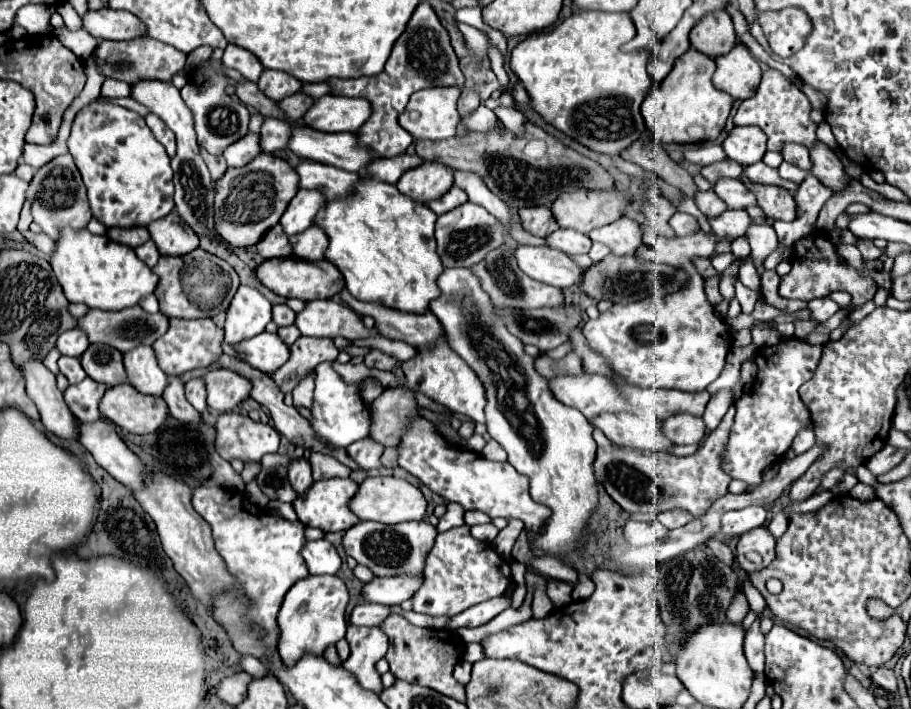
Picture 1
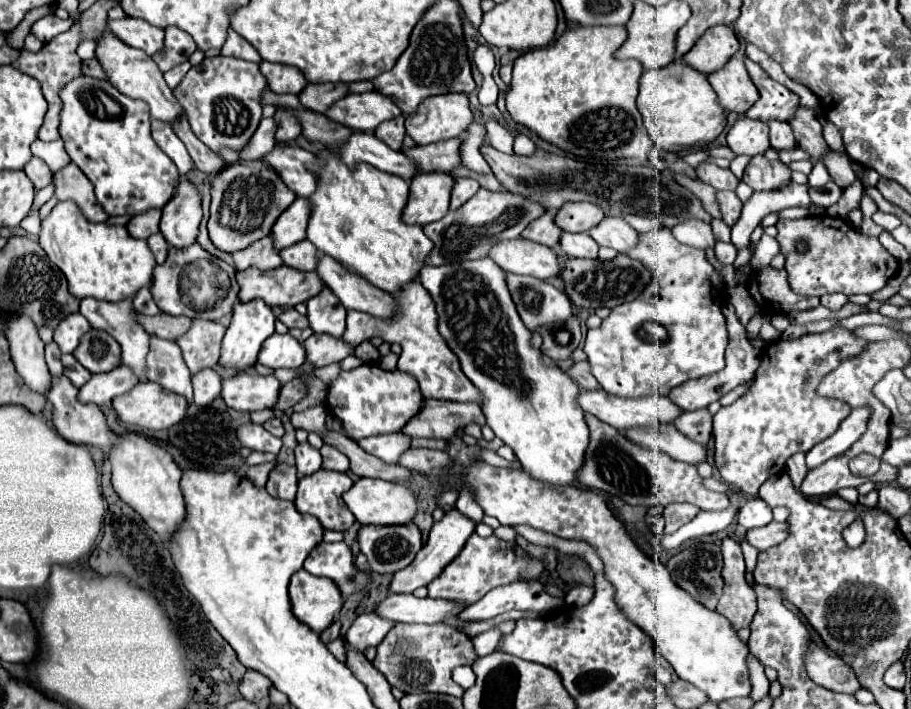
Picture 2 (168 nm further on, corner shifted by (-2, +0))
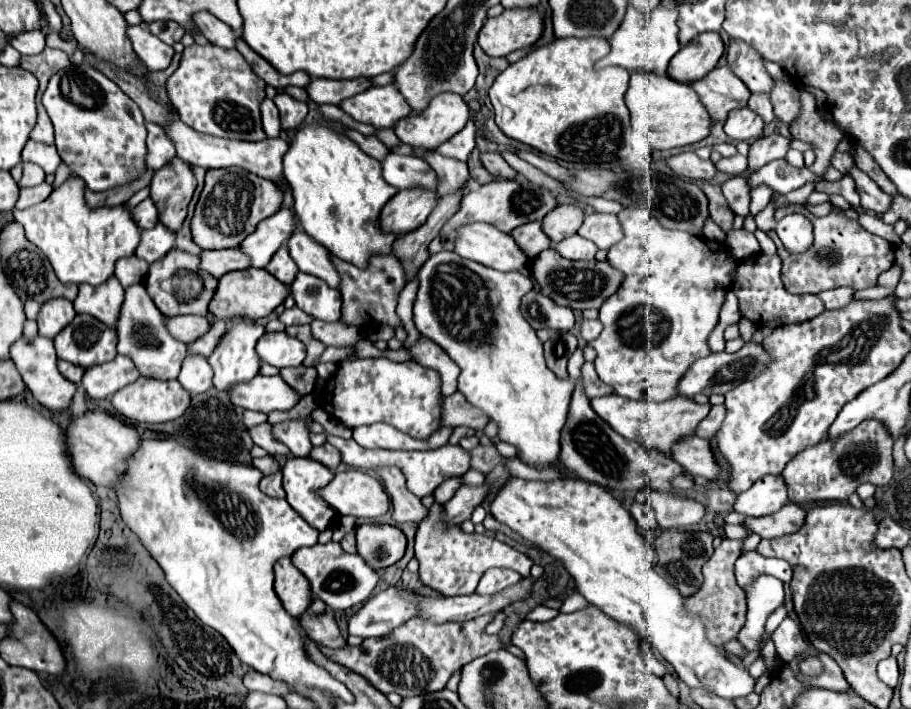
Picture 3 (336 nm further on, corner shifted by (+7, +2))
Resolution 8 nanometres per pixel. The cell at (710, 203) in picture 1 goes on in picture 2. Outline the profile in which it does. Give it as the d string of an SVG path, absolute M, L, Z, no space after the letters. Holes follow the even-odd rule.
M716 192L716 198L718 198L718 204L720 204L722 220L724 220L728 226L734 226L734 222L736 222L738 216L740 216L742 202L738 200L738 196L736 196L734 192Z

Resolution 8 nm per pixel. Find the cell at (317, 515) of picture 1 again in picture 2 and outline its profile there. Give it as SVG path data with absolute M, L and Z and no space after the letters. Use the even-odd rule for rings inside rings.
M318 470L300 480L296 494L296 510L318 518L318 522L328 530L348 530L356 518L344 506L342 494L352 488L352 478L342 472Z

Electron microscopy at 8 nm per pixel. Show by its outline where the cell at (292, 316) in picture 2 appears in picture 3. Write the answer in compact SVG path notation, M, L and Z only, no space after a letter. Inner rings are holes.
M297 306L285 310L285 312L279 316L279 320L281 320L285 326L293 326L293 324L311 324L311 322L313 322L313 318L307 316L307 314L305 314L301 308L297 308Z

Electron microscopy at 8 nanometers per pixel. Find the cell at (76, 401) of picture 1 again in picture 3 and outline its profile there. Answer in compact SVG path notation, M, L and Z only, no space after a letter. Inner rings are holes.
M117 354L115 360L111 362L87 368L83 376L83 388L89 398L101 400L113 396L117 390L135 382L137 378L139 378L139 370L131 362L131 358Z

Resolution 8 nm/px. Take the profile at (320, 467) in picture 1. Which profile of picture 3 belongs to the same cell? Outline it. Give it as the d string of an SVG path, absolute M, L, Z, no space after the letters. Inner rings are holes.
M327 442L323 446L319 446L319 448L313 448L309 456L315 458L317 462L325 464L331 472L335 472L339 468L339 464L341 464L341 452L335 446L327 444Z

